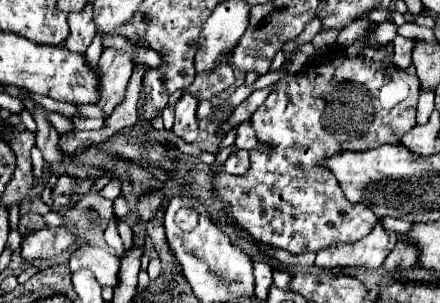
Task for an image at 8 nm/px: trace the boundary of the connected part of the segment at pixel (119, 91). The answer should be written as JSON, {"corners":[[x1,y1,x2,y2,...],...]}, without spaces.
{"corners":[[113,48,103,50,95,70,99,76,99,90,101,90,101,98,97,100,97,106,105,112,105,118,109,118,125,98,125,86,131,78,133,66,135,62,129,54]]}

